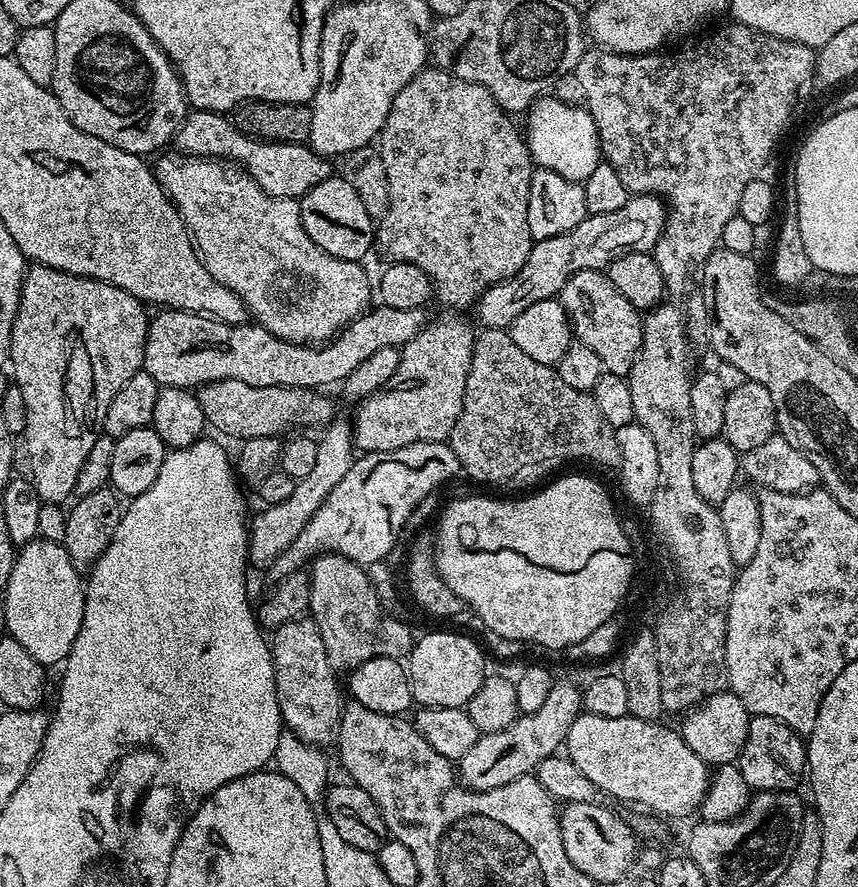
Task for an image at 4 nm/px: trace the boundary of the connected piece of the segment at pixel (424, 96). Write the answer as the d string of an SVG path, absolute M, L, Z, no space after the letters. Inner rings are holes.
M425 66L421 68L402 90L398 90L398 98L390 106L390 114L382 126L378 137L378 147L382 154L382 162L386 162L386 178L390 182L390 202L386 214L379 217L378 227L374 232L374 244L385 256L385 261L397 264L398 262L410 262L418 266L418 270L426 270L426 274L432 279L435 299L441 300L448 308L471 309L479 300L481 294L490 286L498 282L508 280L526 262L533 246L533 238L530 234L530 226L526 222L526 210L530 198L530 186L532 185L532 173L534 161L528 152L525 137L516 129L516 124L511 115L504 110L494 98L494 94L485 85L463 81L452 72L439 66Z

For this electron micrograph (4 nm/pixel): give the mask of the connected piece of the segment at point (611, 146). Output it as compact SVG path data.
M728 22L725 28L717 30L713 36L697 42L693 48L684 48L681 52L669 51L667 54L645 54L642 56L624 56L621 52L612 52L609 48L599 46L589 47L577 63L574 71L576 84L584 95L583 107L587 108L589 114L594 118L594 126L598 130L600 139L600 150L603 159L614 170L618 170L618 178L627 186L632 194L651 194L659 196L666 201L668 220L664 223L664 233L658 238L654 255L658 266L662 270L664 287L669 293L689 291L688 279L692 276L692 267L703 265L708 256L720 244L722 230L726 230L726 222L737 216L742 202L742 190L750 186L752 180L761 175L764 163L772 156L784 127L788 124L788 115L792 112L792 103L796 95L807 86L816 76L817 53L810 46L799 44L794 40L783 40L778 36L768 36L765 32L754 30L745 24Z

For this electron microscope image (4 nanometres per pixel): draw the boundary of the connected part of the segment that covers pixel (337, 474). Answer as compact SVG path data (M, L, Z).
M339 418L333 419L331 423L323 429L324 432L318 436L316 445L318 446L318 459L314 461L314 467L310 469L310 474L306 478L296 481L294 494L286 499L286 502L279 502L277 505L265 507L262 511L251 517L248 529L248 558L253 565L267 569L273 562L281 556L298 538L298 534L310 522L310 518L322 506L322 502L346 478L346 470L350 470L354 459L354 428Z

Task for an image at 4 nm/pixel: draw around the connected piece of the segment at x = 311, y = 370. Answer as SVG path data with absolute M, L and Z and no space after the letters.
M383 306L373 307L364 315L357 318L355 322L348 325L339 336L319 345L310 344L291 344L282 338L278 338L274 334L270 334L270 330L266 330L260 324L249 322L247 324L227 324L221 320L214 320L210 316L201 316L194 312L178 312L175 310L157 311L157 316L153 315L148 322L148 333L146 334L146 342L144 343L144 367L143 371L150 374L150 378L154 378L157 384L166 388L191 388L193 390L200 387L201 384L209 384L210 382L218 382L219 380L237 380L238 382L246 382L246 386L282 386L283 388L307 388L309 390L324 390L327 384L339 385L346 378L346 374L350 374L350 370L356 369L362 362L366 362L366 358L370 358L370 354L375 354L378 350L382 350L385 346L391 348L403 349L405 344L416 338L416 335L426 327L430 317L424 308L415 308L414 310L394 310Z

